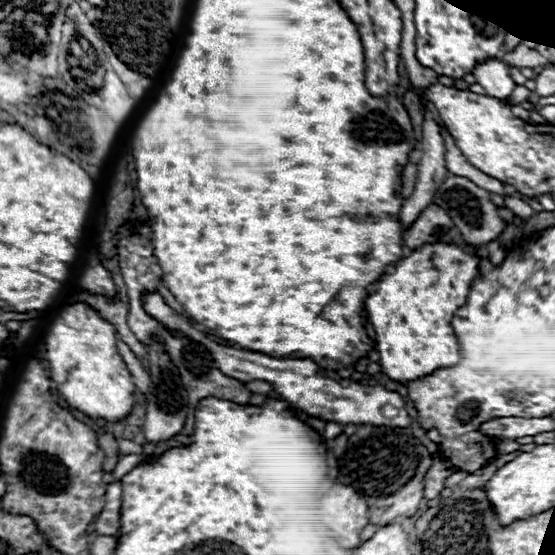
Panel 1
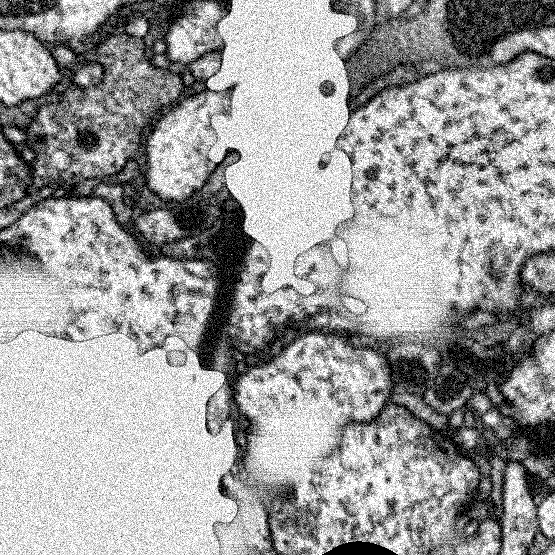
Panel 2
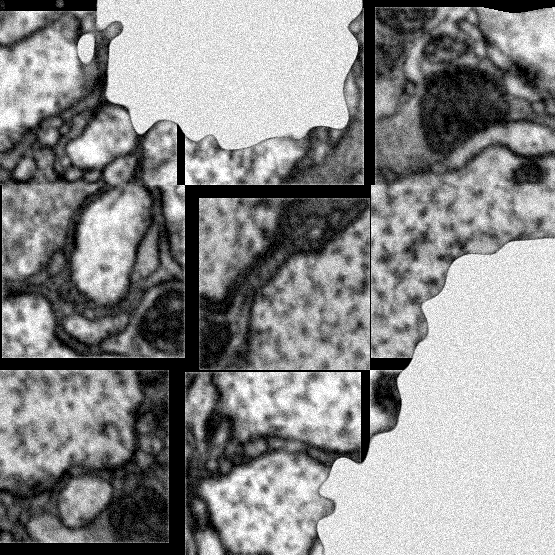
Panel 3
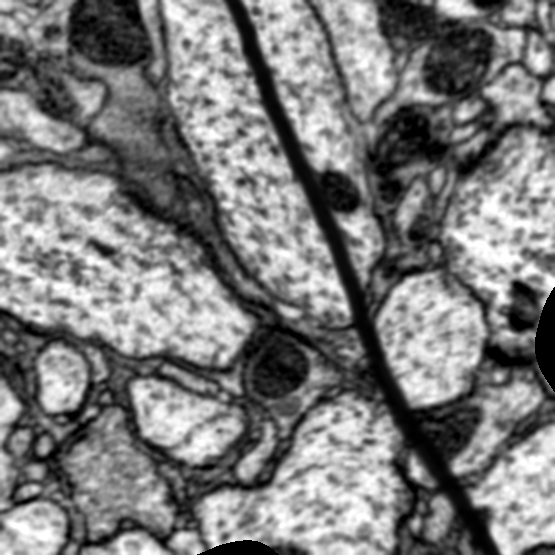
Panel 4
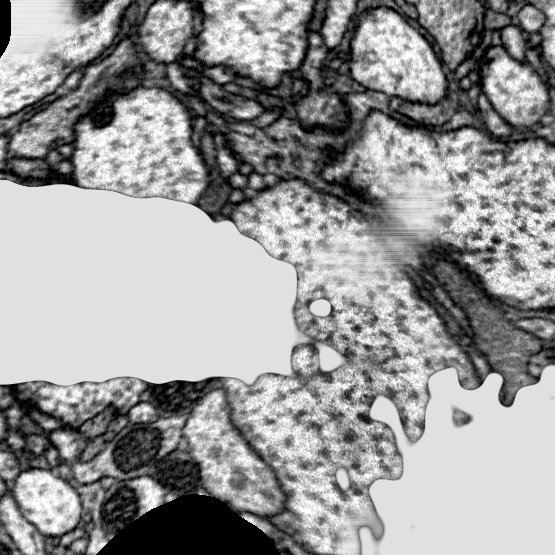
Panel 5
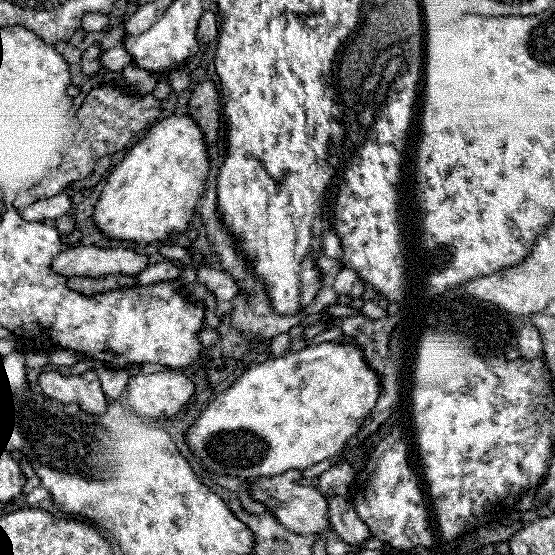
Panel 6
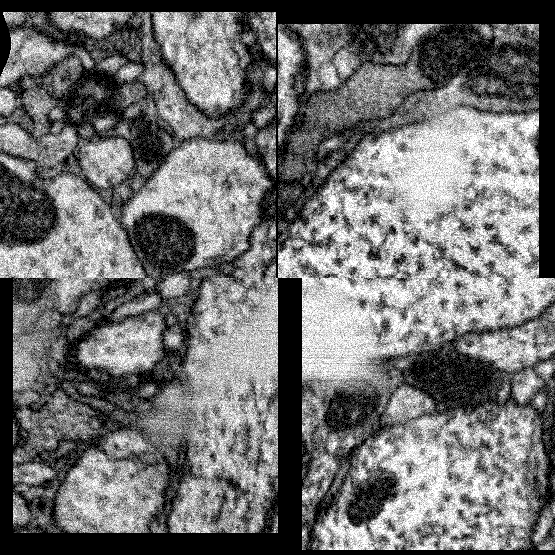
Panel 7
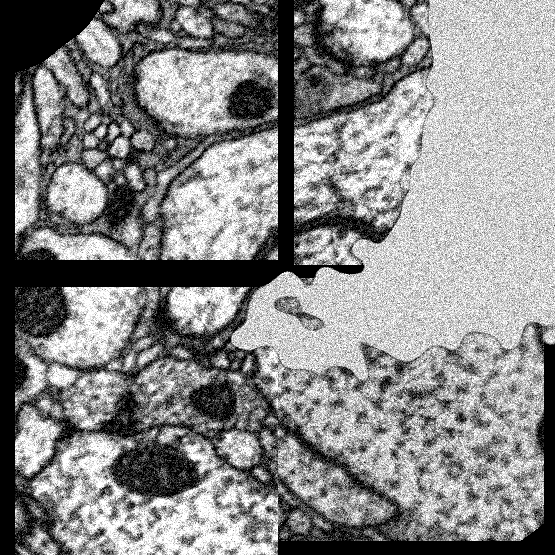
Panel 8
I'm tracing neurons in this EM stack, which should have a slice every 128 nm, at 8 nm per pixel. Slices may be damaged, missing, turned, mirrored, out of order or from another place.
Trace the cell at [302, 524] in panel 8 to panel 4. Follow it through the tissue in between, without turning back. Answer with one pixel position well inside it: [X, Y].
[470, 108]

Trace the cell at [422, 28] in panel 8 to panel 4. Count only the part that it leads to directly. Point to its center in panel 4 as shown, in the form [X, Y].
[44, 443]

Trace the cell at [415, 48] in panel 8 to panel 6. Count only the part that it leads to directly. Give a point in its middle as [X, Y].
[208, 28]

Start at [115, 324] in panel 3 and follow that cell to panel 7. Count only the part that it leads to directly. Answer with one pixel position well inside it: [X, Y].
[25, 52]

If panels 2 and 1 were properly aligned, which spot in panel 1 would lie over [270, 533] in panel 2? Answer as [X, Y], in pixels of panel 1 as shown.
[516, 420]

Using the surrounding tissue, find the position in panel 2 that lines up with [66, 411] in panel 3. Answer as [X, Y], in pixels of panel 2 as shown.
[132, 319]

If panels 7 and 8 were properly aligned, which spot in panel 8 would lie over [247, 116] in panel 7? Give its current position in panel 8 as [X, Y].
[192, 324]

